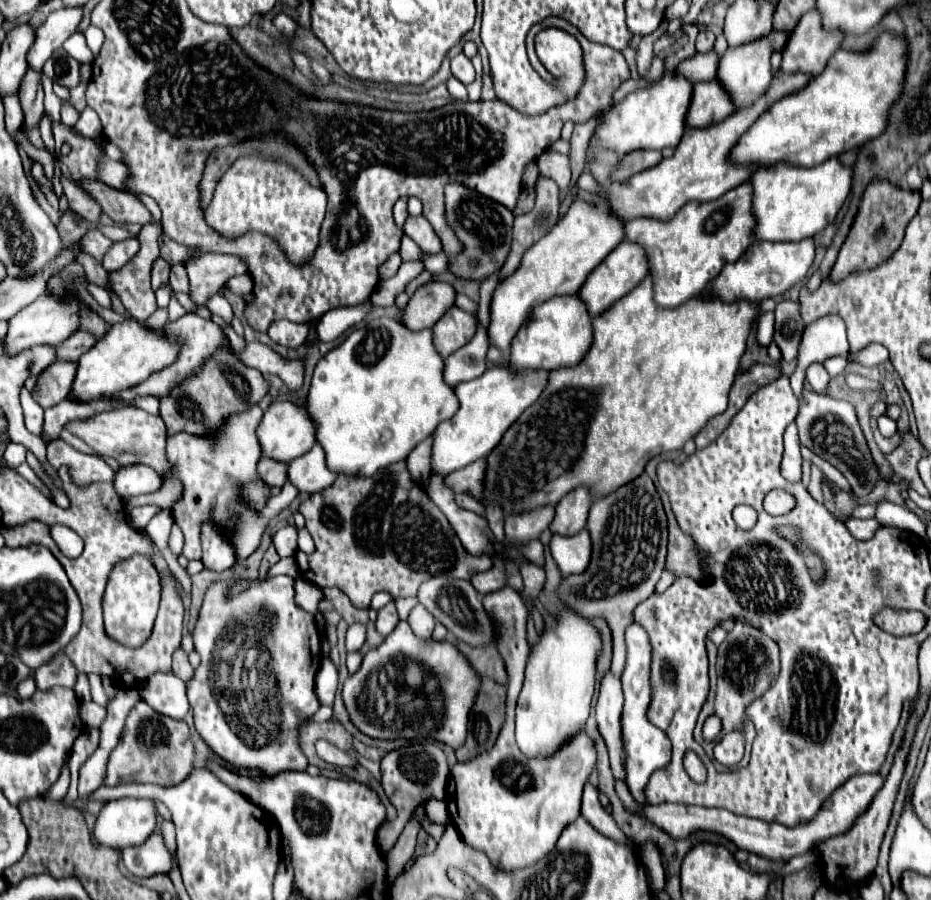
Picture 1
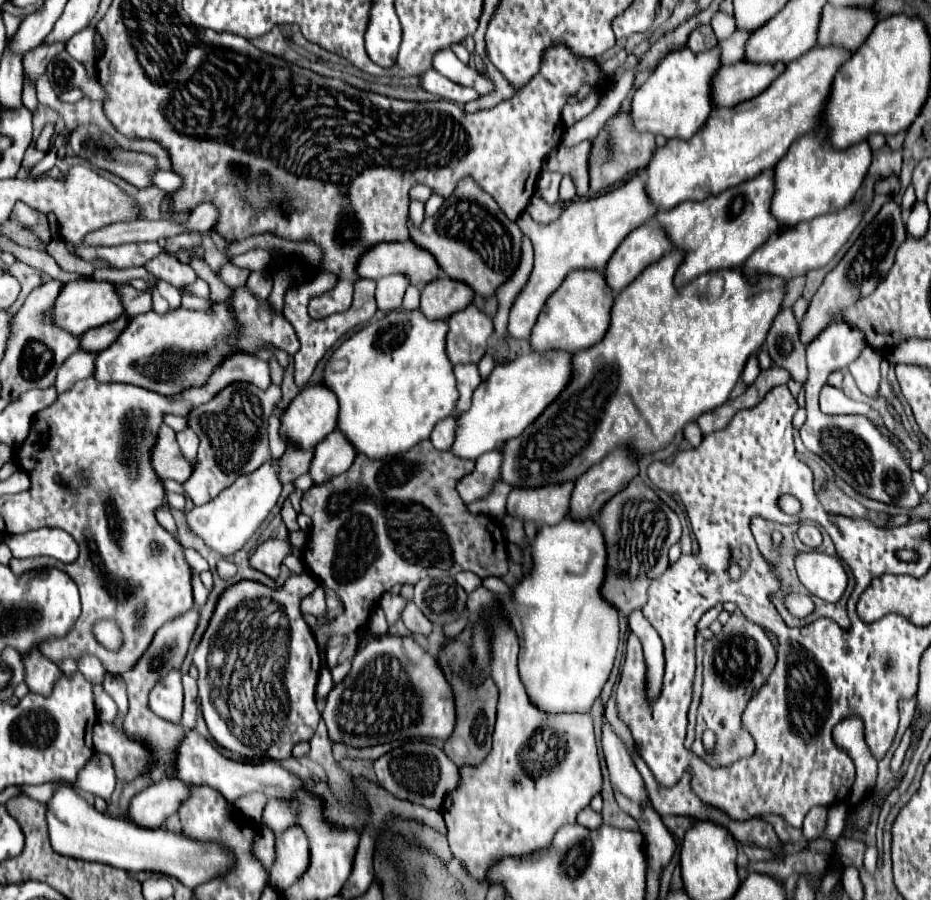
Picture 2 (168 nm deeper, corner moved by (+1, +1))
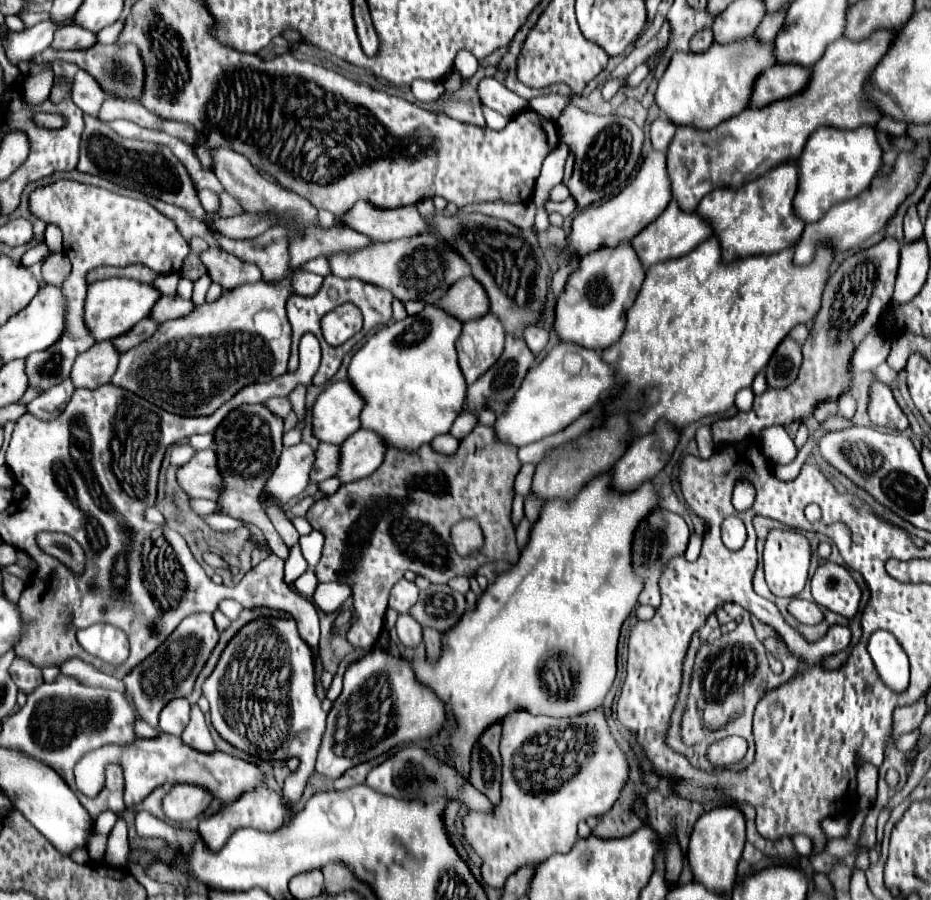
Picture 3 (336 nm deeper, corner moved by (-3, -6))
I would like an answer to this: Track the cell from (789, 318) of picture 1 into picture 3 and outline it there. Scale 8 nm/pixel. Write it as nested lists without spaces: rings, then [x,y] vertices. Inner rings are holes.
[[[789,336],[779,344],[773,358],[765,368],[767,386],[769,388],[785,388],[789,386],[799,372],[801,366],[801,346],[793,342]]]

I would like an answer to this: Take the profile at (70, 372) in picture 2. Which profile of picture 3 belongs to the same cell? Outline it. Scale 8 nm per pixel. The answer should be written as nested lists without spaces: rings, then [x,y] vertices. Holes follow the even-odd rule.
[[[97,342],[91,350],[79,354],[79,360],[75,360],[71,370],[75,388],[97,388],[109,384],[119,366],[119,356],[121,354],[113,342]]]

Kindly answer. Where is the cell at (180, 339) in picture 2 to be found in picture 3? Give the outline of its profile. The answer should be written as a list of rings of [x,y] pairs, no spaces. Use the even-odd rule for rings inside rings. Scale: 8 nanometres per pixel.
[[[301,268],[293,270],[279,282],[259,280],[255,284],[241,284],[233,290],[225,290],[217,302],[197,306],[187,318],[177,318],[175,322],[165,322],[159,326],[147,342],[121,354],[119,368],[113,376],[113,384],[131,390],[145,398],[147,402],[177,414],[177,416],[211,416],[223,402],[231,400],[241,388],[255,382],[269,382],[287,372],[287,358],[291,346],[291,324],[285,314],[285,304],[289,296],[313,296],[317,294],[323,278],[305,272]]]

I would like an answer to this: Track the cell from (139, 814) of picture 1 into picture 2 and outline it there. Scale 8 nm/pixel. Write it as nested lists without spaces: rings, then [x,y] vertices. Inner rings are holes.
[[[163,779],[151,783],[147,789],[137,793],[129,805],[129,821],[135,821],[139,827],[161,827],[163,821],[177,813],[179,805],[187,799],[189,789],[179,779]]]

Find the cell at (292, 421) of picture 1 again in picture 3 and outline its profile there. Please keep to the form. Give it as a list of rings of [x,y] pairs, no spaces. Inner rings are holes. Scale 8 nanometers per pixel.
[[[337,380],[333,384],[329,384],[329,388],[325,388],[315,406],[313,406],[313,432],[321,442],[329,442],[329,444],[343,444],[353,432],[357,432],[361,428],[359,424],[359,414],[365,406],[365,400],[357,394],[357,390],[353,388],[351,380]]]

